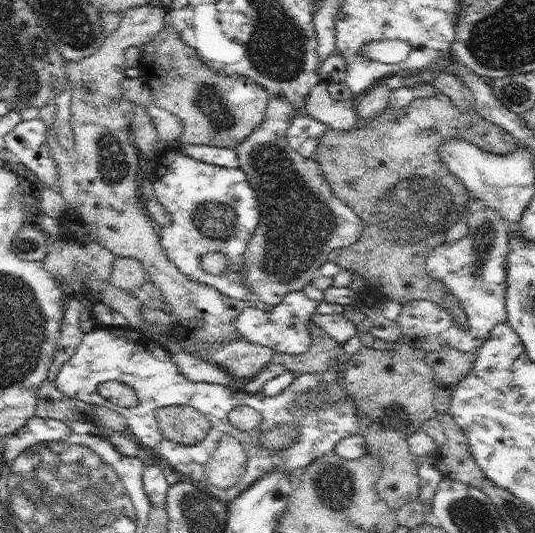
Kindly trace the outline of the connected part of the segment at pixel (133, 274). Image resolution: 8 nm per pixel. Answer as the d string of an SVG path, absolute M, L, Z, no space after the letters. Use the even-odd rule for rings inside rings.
M116 257L112 264L110 285L133 294L134 288L149 280L144 266L132 257Z

